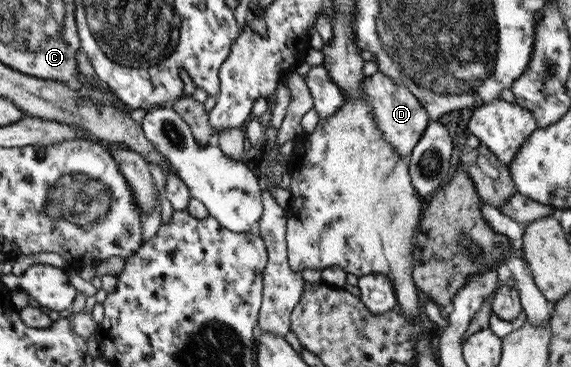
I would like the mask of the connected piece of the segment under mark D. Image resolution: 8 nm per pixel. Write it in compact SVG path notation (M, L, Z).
M375 73L363 78L361 87L368 98L368 104L374 109L374 116L377 119L377 127L383 131L383 139L393 145L393 149L405 158L412 153L413 148L423 136L425 129L429 126L430 120L427 110L407 87L396 83L391 77L383 73Z

